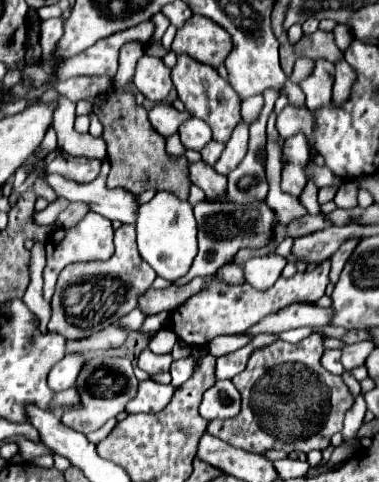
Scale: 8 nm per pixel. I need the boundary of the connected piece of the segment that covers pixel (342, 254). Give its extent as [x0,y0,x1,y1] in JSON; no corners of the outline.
[329,239,359,283]

